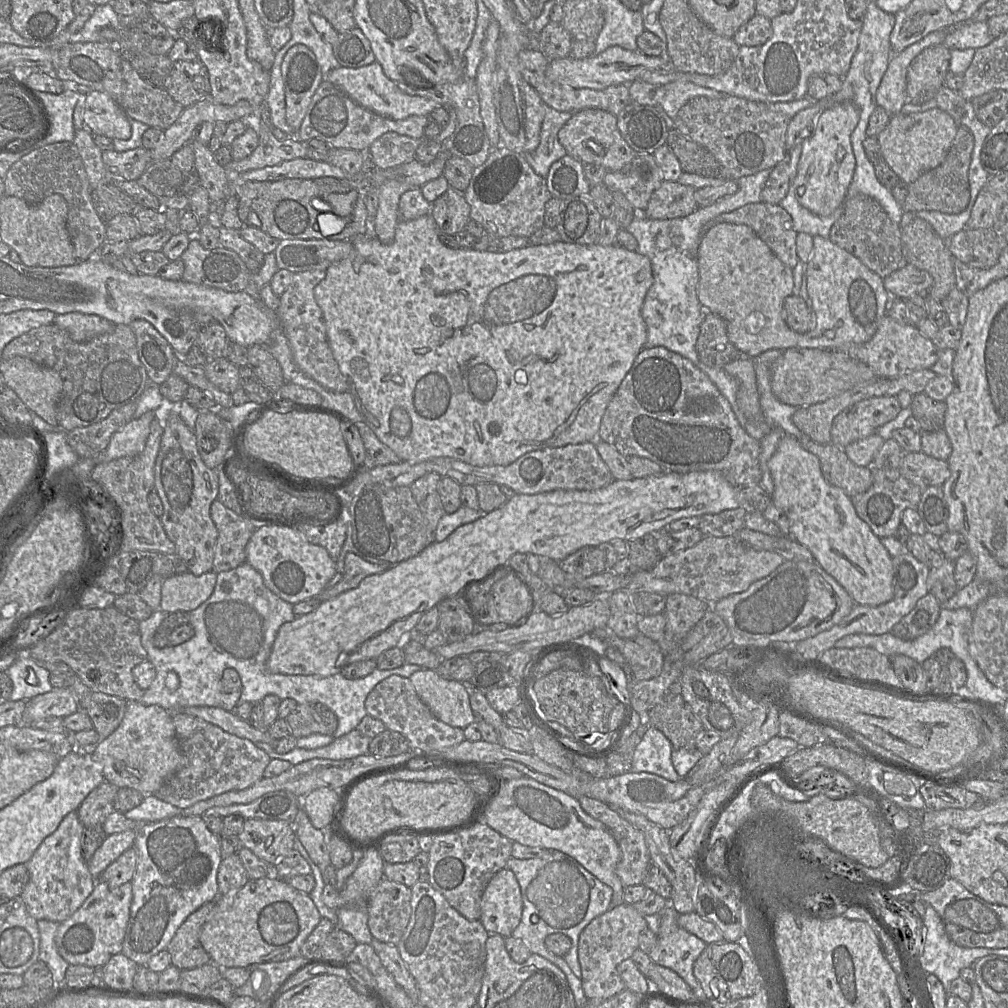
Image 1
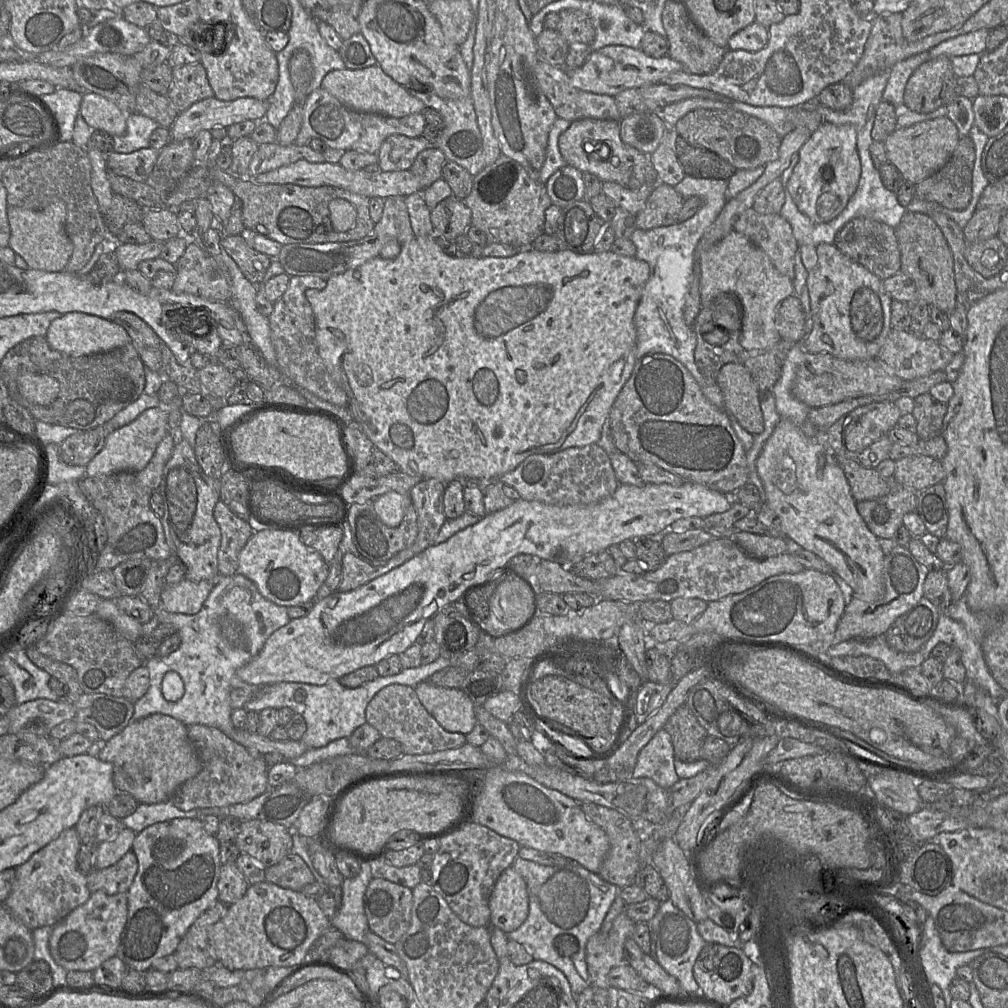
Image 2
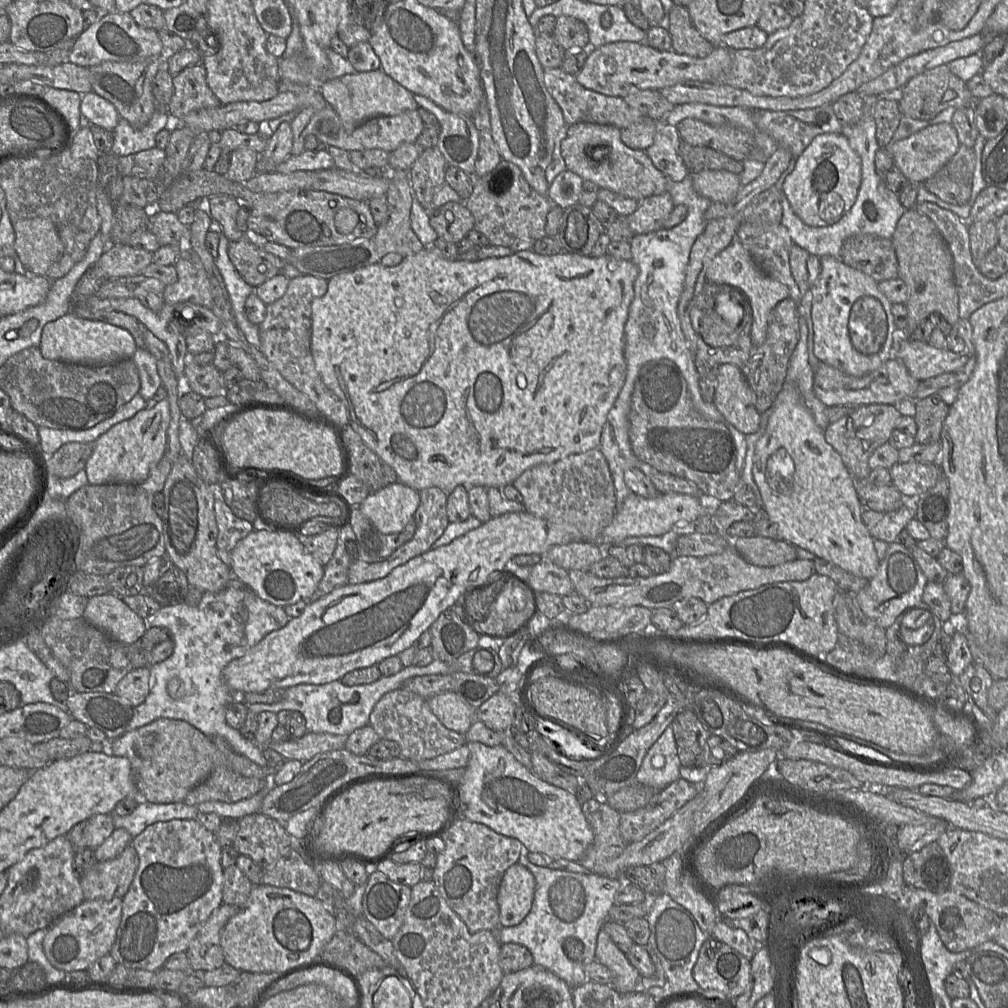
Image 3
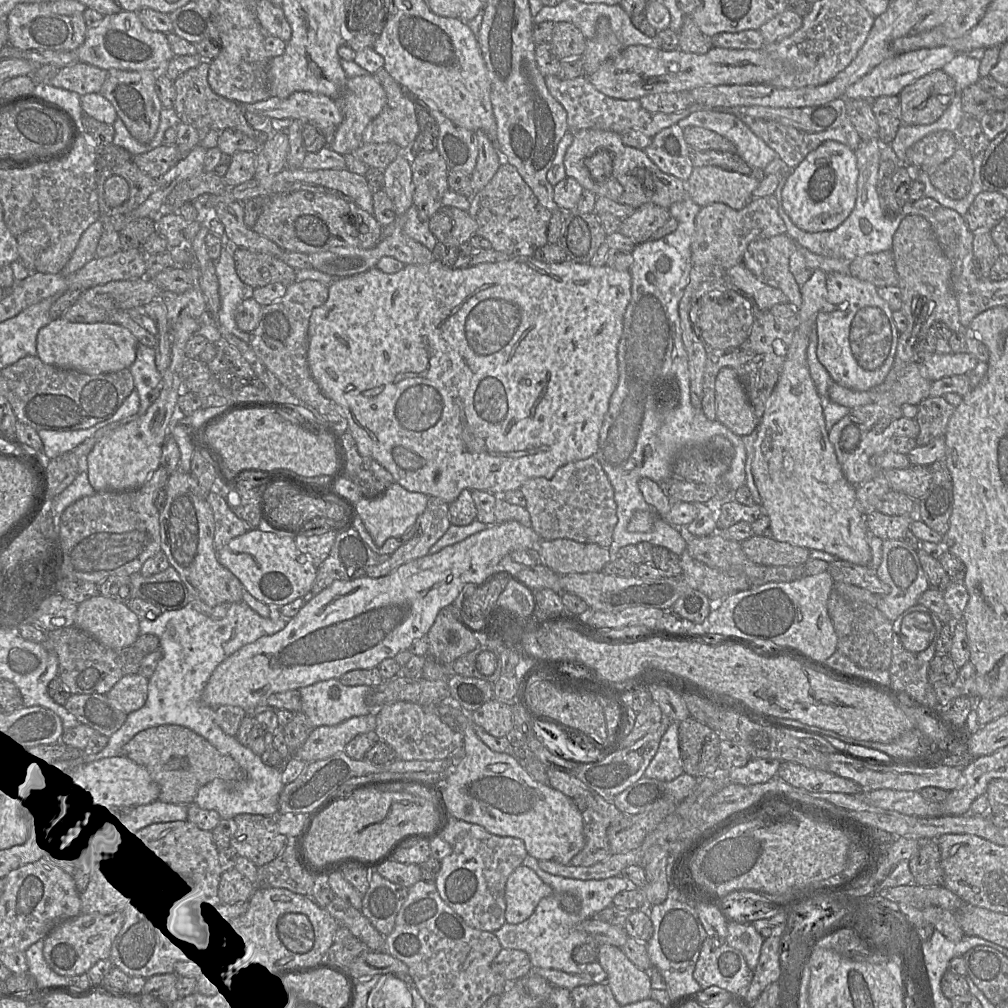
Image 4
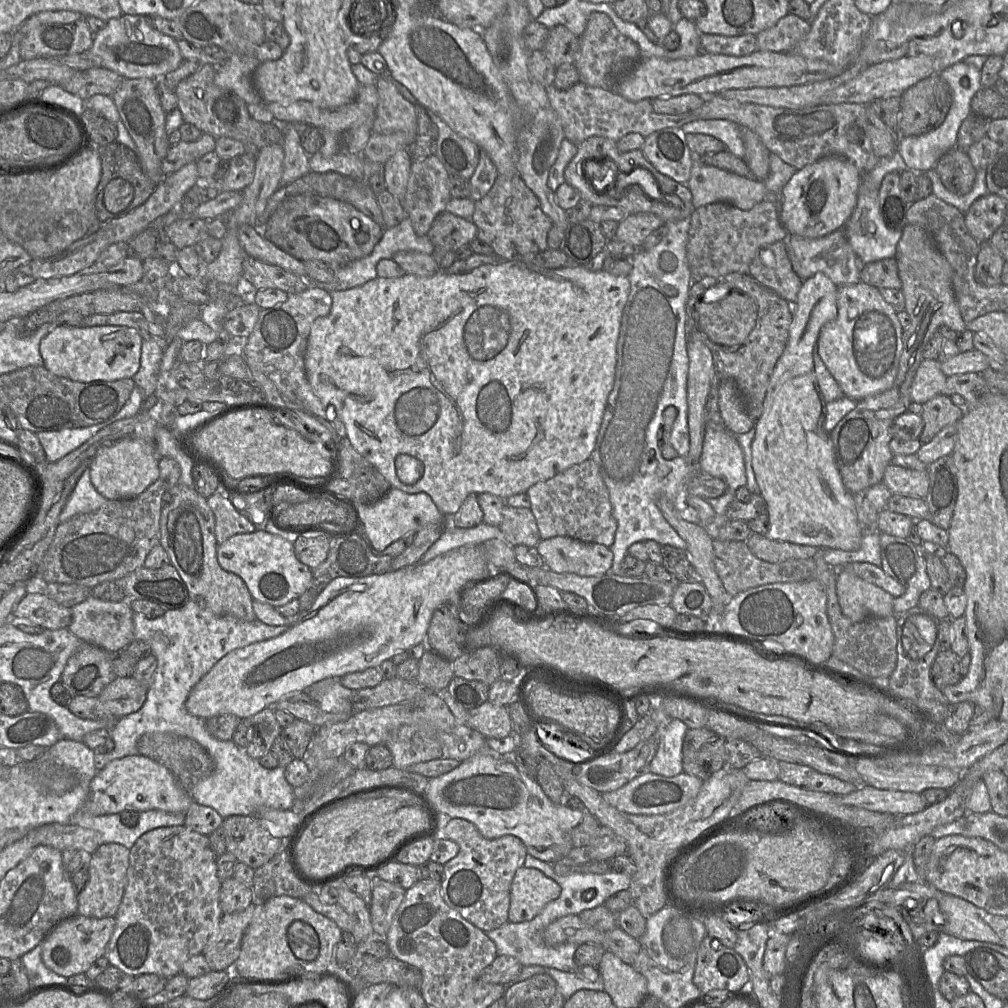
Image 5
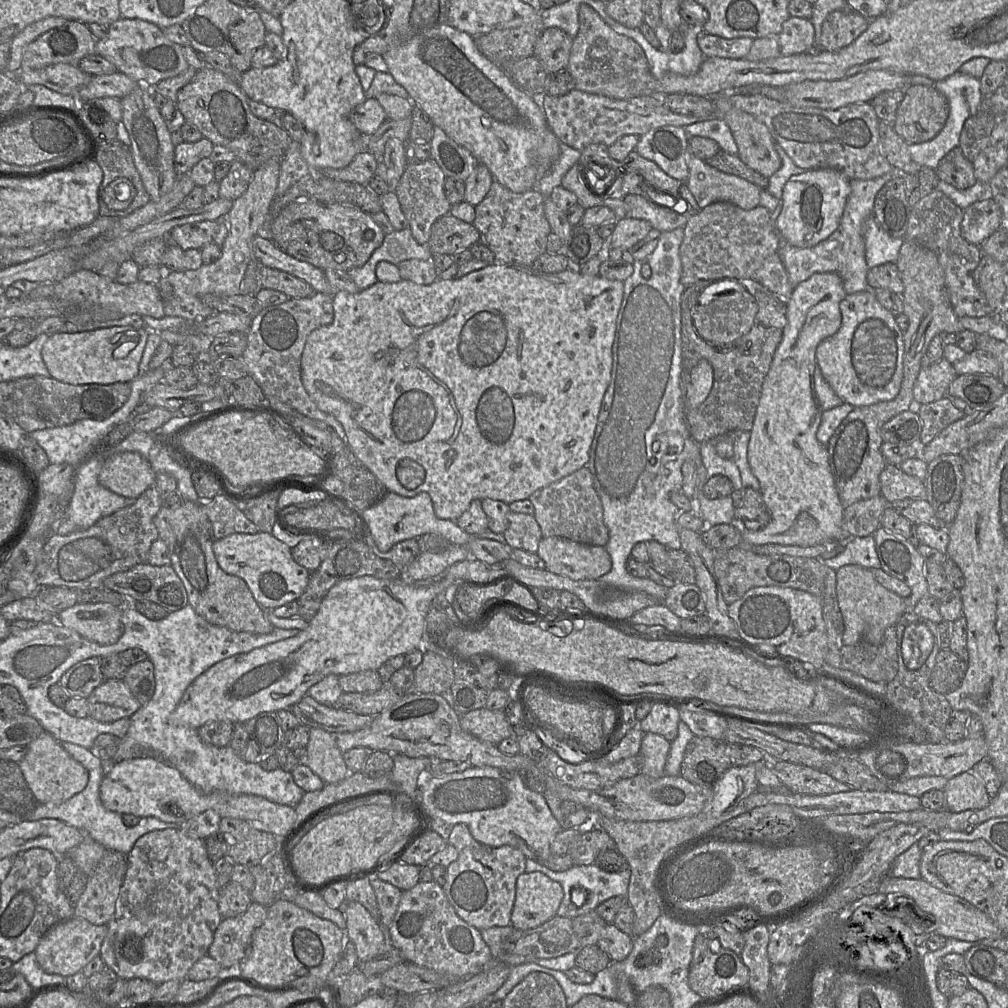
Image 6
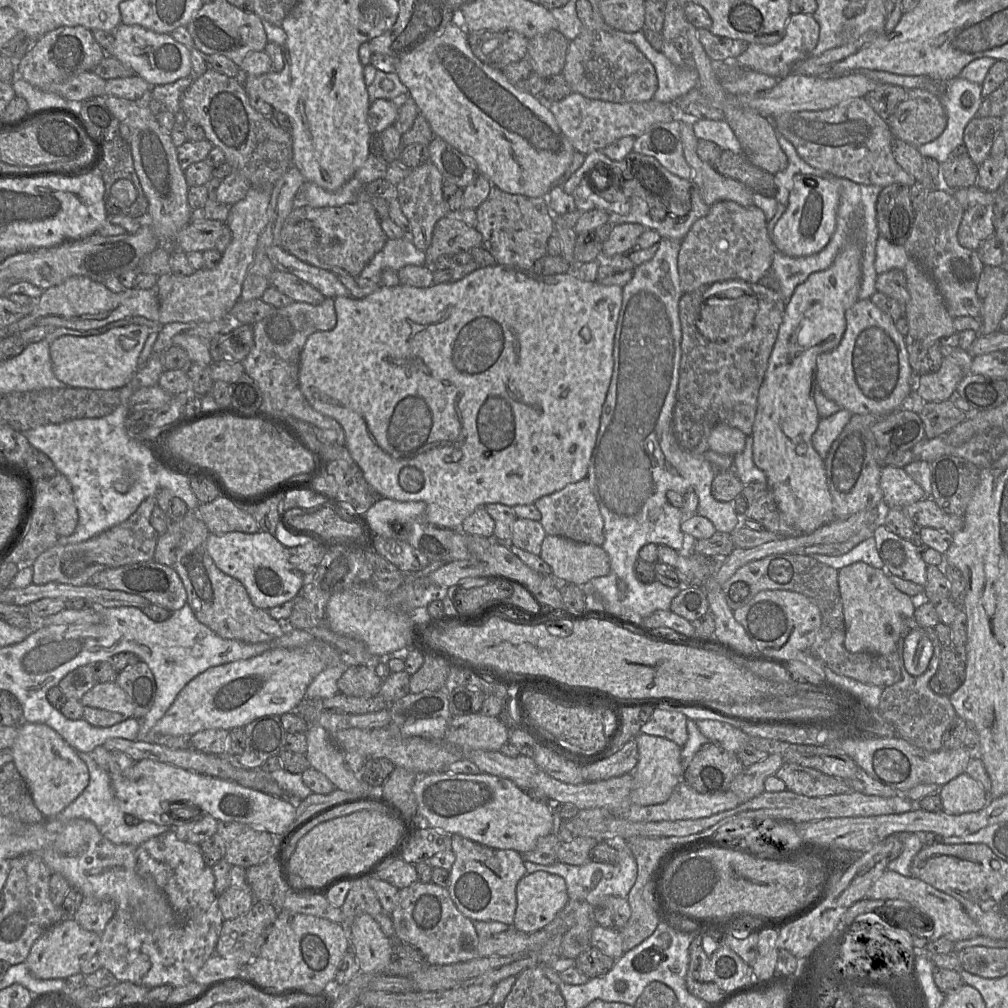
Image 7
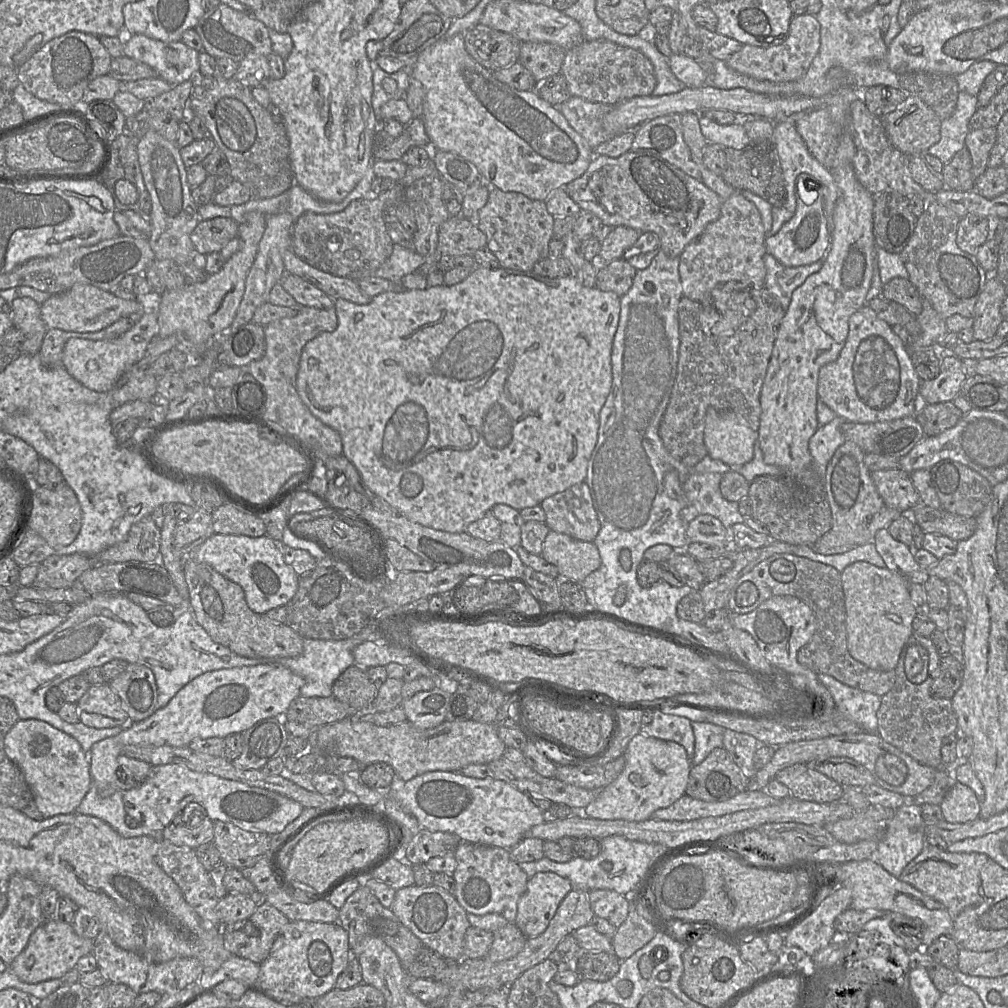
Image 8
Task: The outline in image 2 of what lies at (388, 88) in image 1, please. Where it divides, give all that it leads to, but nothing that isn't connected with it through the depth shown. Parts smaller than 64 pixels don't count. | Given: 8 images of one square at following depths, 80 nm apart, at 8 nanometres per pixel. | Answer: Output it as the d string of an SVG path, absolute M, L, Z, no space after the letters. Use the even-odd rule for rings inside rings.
M376 64L359 70L333 70L326 74L321 87L349 109L364 113L375 113L394 118L421 113L425 104L411 95L402 85L395 82Z

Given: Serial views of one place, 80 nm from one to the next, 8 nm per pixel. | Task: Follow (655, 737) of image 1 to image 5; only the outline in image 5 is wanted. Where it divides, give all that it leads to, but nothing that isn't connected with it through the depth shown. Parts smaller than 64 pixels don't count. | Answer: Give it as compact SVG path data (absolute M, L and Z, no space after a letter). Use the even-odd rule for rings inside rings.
M672 719L665 729L654 733L658 750L649 765L649 772L674 777L683 771L682 744L688 727L679 719Z

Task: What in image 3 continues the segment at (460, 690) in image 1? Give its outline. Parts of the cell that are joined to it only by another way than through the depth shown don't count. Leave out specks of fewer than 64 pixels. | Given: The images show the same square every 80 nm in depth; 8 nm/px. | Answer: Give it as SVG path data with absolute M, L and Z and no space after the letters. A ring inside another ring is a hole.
M454 691L425 699L432 713L449 730L466 734L475 720L475 710Z

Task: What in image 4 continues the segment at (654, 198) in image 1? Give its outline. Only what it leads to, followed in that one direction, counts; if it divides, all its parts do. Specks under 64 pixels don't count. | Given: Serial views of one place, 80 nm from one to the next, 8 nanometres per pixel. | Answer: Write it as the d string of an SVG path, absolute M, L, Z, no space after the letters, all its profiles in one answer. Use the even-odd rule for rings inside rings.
M646 203L635 209L630 217L623 219L618 231L637 245L648 241L670 217L668 209Z

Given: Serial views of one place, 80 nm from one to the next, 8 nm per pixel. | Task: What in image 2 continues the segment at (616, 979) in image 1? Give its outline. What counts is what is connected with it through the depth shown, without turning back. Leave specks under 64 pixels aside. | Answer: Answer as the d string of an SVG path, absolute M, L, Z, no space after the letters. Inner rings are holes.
M623 911L621 912L614 920L612 927L608 934L597 932L592 935L586 943L586 963L588 970L588 983L599 988L608 988L611 987L608 983L608 973L613 967L628 964L624 958L624 944L628 938L632 938L633 931L635 929L636 922L630 919L627 914Z

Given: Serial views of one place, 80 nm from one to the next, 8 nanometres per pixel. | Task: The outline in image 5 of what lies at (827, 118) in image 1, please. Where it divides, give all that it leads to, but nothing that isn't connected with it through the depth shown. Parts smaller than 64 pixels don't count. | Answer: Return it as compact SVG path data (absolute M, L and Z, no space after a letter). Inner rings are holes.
M828 156L798 170L782 190L780 222L789 235L820 238L843 228L856 203L862 174L847 159Z

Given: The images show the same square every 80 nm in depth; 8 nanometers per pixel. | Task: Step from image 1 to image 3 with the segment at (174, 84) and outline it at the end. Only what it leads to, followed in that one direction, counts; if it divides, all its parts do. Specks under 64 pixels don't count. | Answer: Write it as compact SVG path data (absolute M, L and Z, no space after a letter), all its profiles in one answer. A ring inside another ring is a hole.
M203 64L188 66L173 76L173 95L167 112L174 122L180 122L189 112L221 105L207 84Z

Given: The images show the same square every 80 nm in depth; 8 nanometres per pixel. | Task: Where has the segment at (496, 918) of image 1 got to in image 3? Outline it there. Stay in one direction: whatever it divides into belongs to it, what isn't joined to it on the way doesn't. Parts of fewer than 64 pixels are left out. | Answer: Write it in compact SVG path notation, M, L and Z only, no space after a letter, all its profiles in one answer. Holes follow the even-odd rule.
M515 863L504 873L498 888L497 902L502 927L515 926L528 915L535 893L535 878L523 865Z

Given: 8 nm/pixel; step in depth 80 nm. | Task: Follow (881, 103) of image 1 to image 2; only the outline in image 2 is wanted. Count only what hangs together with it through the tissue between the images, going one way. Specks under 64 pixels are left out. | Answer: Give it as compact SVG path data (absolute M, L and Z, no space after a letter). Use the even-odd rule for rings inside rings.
M925 51L896 63L890 70L883 100L896 108L904 106L904 90L907 81L912 73L927 60L929 60L929 53Z

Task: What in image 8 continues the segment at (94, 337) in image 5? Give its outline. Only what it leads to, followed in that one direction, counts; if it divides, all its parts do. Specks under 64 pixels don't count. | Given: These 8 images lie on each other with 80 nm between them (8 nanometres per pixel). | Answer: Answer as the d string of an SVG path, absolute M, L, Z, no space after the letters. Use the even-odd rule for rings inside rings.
M153 290L145 296L136 296L142 302L152 302L152 307L142 312L141 319L117 338L109 340L69 339L63 350L62 366L85 387L97 392L110 391L120 377L143 357L152 340L156 339L159 331L159 296Z

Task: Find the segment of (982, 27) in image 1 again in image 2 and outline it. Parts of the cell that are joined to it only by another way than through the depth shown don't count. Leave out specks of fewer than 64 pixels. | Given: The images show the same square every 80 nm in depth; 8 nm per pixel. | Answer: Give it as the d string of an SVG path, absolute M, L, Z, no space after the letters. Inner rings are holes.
M979 29L967 34L945 40L931 48L929 60L941 56L954 57L969 54L983 54L986 51L990 30Z

